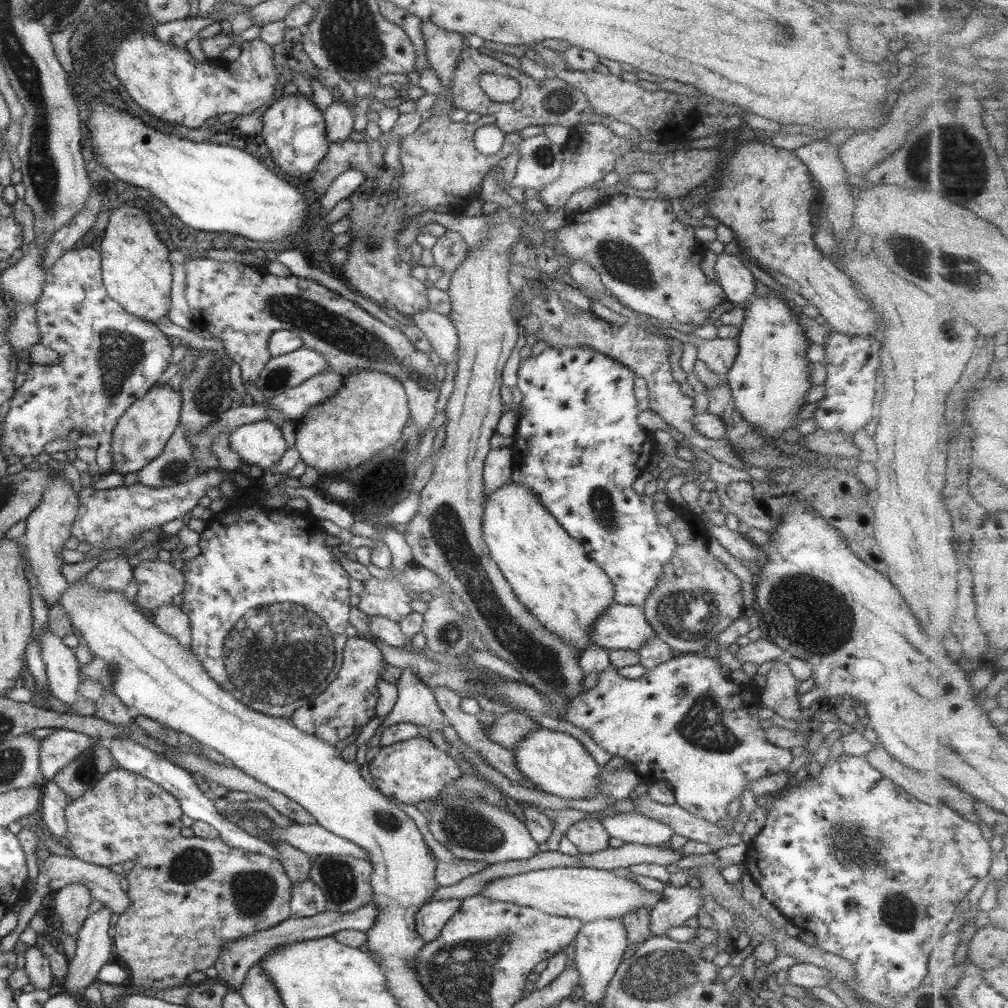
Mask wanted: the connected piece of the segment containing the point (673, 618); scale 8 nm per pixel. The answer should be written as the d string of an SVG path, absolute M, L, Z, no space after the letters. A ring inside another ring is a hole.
M671 500L654 503L658 522L666 525L676 539L676 549L672 558L664 565L656 588L650 593L642 608L646 620L654 627L657 637L663 640L677 655L705 654L708 644L717 640L737 618L741 617L746 608L742 599L742 582L726 565L710 554L708 532L703 522L688 507L683 508Z

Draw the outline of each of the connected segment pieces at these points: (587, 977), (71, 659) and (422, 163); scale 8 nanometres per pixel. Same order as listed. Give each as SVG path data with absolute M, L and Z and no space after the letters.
M601 919L583 924L575 936L574 948L575 967L580 975L579 984L582 986L581 990L584 990L582 998L593 1006L603 1007L603 996L606 994L607 986L616 974L628 948L626 929L621 919Z
M48 626L37 636L37 641L42 647L51 694L64 704L74 704L81 698L79 684L82 679L75 649L66 646L59 636L49 631Z
M428 20L421 23L421 29L423 37L425 38L428 64L434 68L436 76L438 76L442 86L444 86L444 92L442 95L437 95L437 101L431 108L433 110L432 116L427 121L421 123L419 129L401 140L402 170L395 171L385 163L375 165L370 159L370 148L368 148L366 143L363 140L354 141L348 138L340 142L329 143L329 151L318 165L318 168L310 176L312 180L309 181L310 188L321 199L342 172L346 172L346 170L359 170L364 174L365 181L348 198L345 198L348 202L352 202L352 210L345 216L350 219L349 230L353 234L353 239L349 241L349 245L347 244L348 260L344 264L344 276L346 276L348 284L354 290L360 290L362 296L368 296L368 300L380 303L387 309L390 308L390 310L395 310L409 317L414 313L428 310L430 304L427 298L426 286L420 280L413 278L411 274L412 267L400 259L400 250L398 249L396 236L405 228L405 220L422 214L426 210L443 214L454 214L460 208L464 210L469 205L468 202L475 200L480 194L480 184L482 184L486 174L498 164L503 164L503 160L508 154L517 151L520 143L523 141L519 133L505 134L502 153L498 154L498 156L486 156L478 152L478 149L473 143L474 129L488 124L494 125L495 118L492 115L482 115L475 121L474 125L468 122L454 124L453 120L450 119L450 110L454 108L451 103L451 99L453 100L451 86L457 68L456 62L459 61L462 49L465 47L462 39L463 34L448 32Z

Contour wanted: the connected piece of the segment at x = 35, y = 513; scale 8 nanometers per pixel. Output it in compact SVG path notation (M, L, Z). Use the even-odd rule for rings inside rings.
M60 469L49 470L49 483L42 493L40 502L27 516L24 541L26 542L26 557L29 558L33 573L43 588L44 598L52 606L59 602L59 596L70 587L70 584L60 572L62 559L60 552L64 550L64 544L71 537L73 520L79 509L79 500L72 489L70 480L64 477L64 471Z

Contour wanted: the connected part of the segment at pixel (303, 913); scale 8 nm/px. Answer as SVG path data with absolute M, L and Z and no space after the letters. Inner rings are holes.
M308 879L300 884L293 884L291 888L292 917L311 917L327 910L326 896L312 880Z

